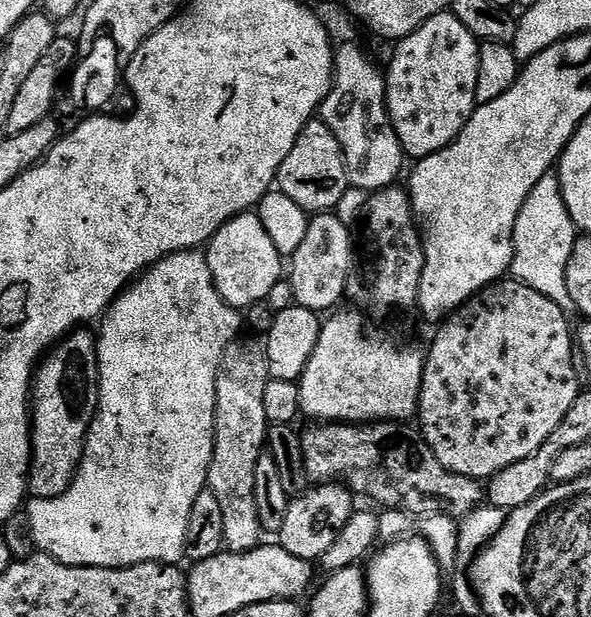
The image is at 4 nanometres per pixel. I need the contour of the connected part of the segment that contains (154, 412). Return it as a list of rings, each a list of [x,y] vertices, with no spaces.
[[[201,250],[177,251],[176,254],[162,259],[159,263],[154,263],[147,267],[117,299],[110,305],[109,311],[102,316],[100,326],[97,328],[96,338],[98,341],[98,408],[94,414],[92,425],[86,434],[86,444],[84,445],[84,453],[82,460],[78,466],[78,472],[75,473],[74,479],[70,482],[70,488],[60,497],[52,497],[51,499],[35,499],[31,498],[28,503],[28,511],[30,507],[30,535],[34,538],[34,543],[39,552],[43,555],[51,555],[56,561],[60,561],[64,565],[72,565],[73,567],[131,567],[132,565],[140,565],[141,563],[172,563],[181,564],[184,559],[184,533],[188,533],[188,516],[192,513],[192,501],[196,501],[196,497],[200,497],[202,491],[207,490],[208,480],[210,478],[210,466],[212,465],[212,453],[214,452],[214,422],[216,421],[216,385],[218,384],[218,370],[222,364],[224,353],[228,349],[230,343],[235,342],[239,338],[238,330],[242,327],[242,319],[239,308],[230,307],[222,298],[216,289],[216,285],[212,281],[212,269],[208,269],[208,261],[205,254]]]

